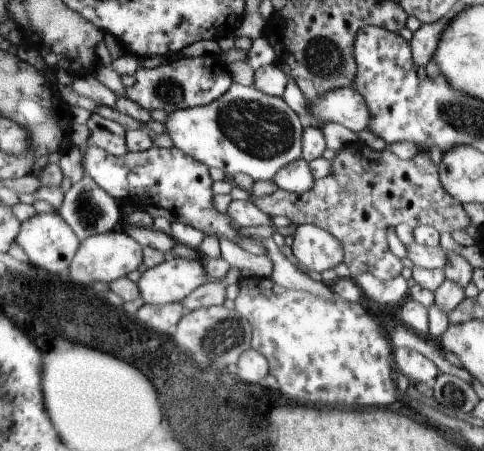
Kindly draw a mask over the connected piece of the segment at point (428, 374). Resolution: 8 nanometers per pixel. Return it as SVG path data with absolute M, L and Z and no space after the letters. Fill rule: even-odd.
M407 347L396 349L394 359L396 359L398 369L406 375L410 384L428 383L440 374L434 362Z

